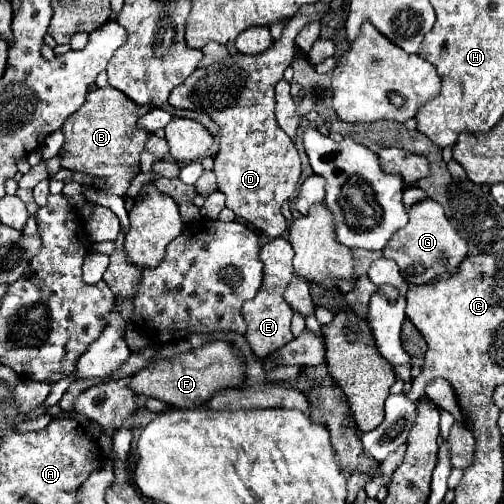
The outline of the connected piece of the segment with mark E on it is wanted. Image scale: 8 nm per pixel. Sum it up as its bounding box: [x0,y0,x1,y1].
[242,236,294,358]

